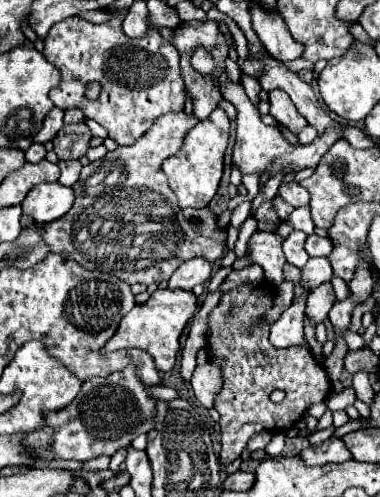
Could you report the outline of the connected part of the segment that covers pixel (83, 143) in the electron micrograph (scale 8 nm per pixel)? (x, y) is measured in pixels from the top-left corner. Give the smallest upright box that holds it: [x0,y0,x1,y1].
[53,122,91,160]

